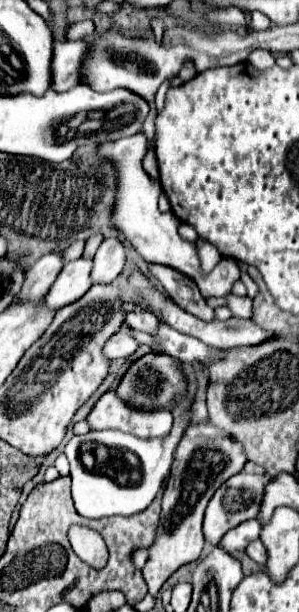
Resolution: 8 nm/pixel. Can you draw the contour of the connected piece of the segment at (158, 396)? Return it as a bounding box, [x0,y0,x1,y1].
[115,352,189,412]

